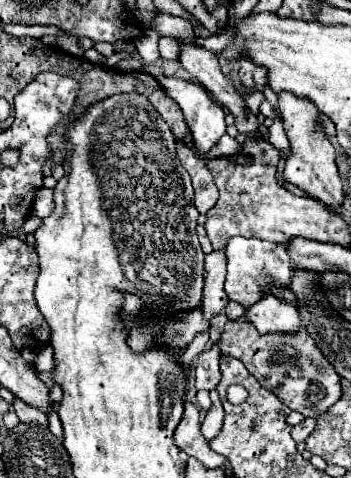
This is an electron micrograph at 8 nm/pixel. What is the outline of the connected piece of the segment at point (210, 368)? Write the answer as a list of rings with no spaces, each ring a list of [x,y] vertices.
[[[213,345],[211,351],[203,351],[199,357],[197,357],[197,365],[195,365],[195,375],[197,375],[197,389],[215,389],[219,379],[221,379],[221,373],[219,373],[219,351],[217,345]]]

